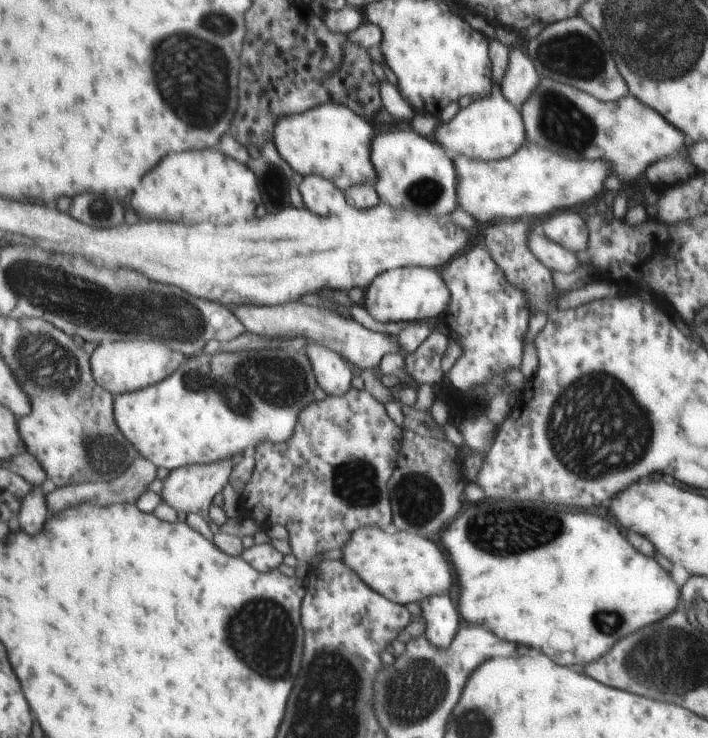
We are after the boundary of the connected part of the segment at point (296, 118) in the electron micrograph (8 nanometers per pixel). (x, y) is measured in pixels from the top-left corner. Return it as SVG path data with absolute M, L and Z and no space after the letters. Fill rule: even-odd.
M322 103L322 106L302 114L284 115L275 120L272 140L278 156L297 172L298 178L318 175L330 179L341 191L352 185L375 184L377 174L370 160L370 145L374 124L360 118L352 109L339 103Z

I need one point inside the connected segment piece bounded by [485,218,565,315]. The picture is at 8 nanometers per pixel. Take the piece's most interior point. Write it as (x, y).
(506, 242)

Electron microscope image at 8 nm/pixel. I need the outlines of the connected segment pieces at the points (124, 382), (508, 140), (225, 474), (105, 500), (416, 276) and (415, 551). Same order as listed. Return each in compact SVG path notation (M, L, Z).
M158 340L104 341L92 354L94 378L113 396L133 393L168 378L186 359L180 351L168 348Z
M498 84L493 86L491 97L487 94L480 100L473 101L469 106L461 108L449 122L438 124L431 138L451 158L468 157L480 161L506 158L526 142L522 115L504 98Z
M236 457L225 458L225 461L214 461L207 465L189 464L175 468L169 472L169 476L164 481L163 496L161 500L171 506L177 512L194 512L206 519L213 535L220 533L220 526L215 524L209 517L209 508L214 502L214 496L222 491L229 482L233 466L238 462Z
M138 457L137 463L130 465L120 476L110 480L91 480L89 483L75 484L74 486L67 486L57 488L47 494L47 505L49 506L50 514L60 512L68 506L74 506L81 502L91 502L98 504L98 506L110 506L110 504L128 503L131 505L136 504L136 501L148 490L148 486L156 479L157 466L144 457Z
M430 267L386 270L362 289L364 299L361 306L378 322L410 322L431 317L441 318L450 302L450 291L445 286L440 271Z
M367 526L356 529L350 534L341 550L341 561L348 569L355 572L358 578L374 592L399 605L420 602L422 598L428 598L430 595L444 594L450 590L450 586L454 582L454 570L444 554L444 550L434 544L432 535L424 536L398 530L391 534L378 527Z

